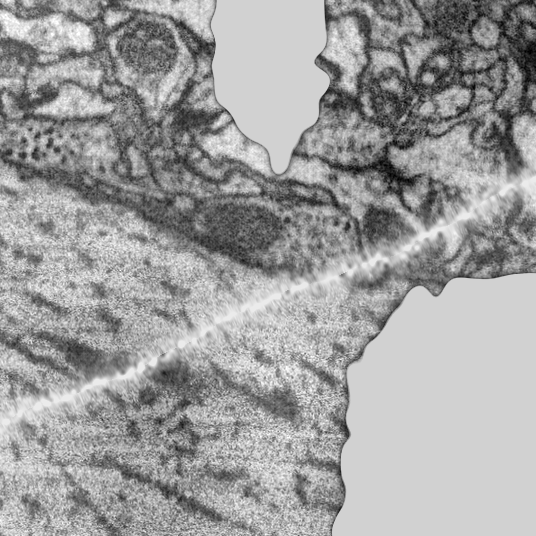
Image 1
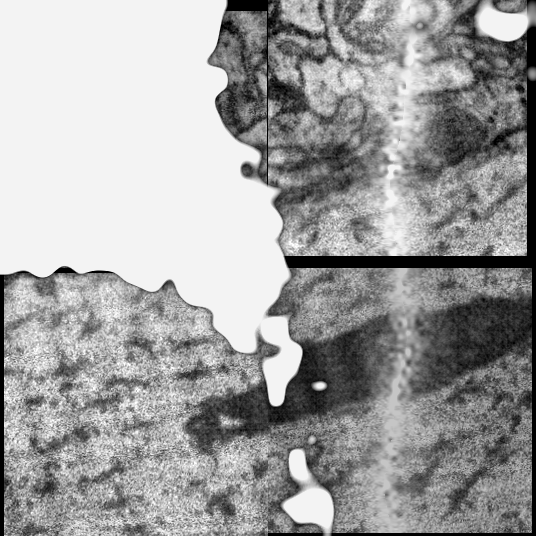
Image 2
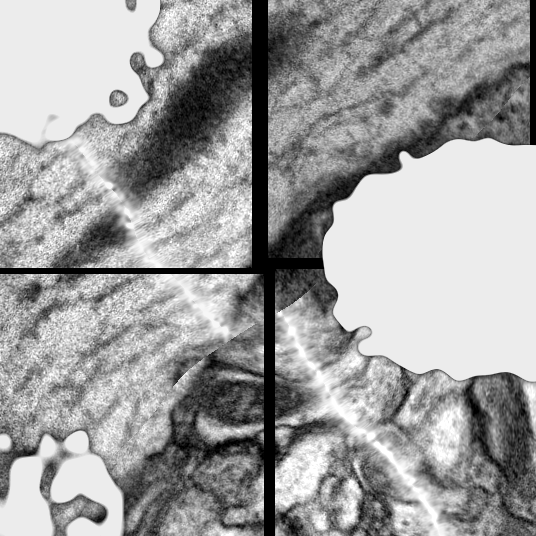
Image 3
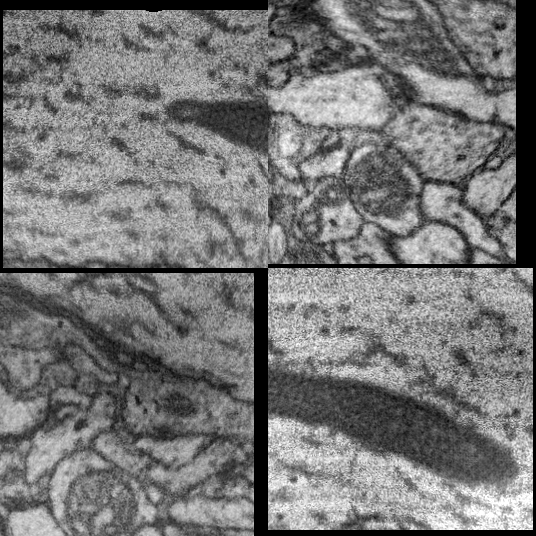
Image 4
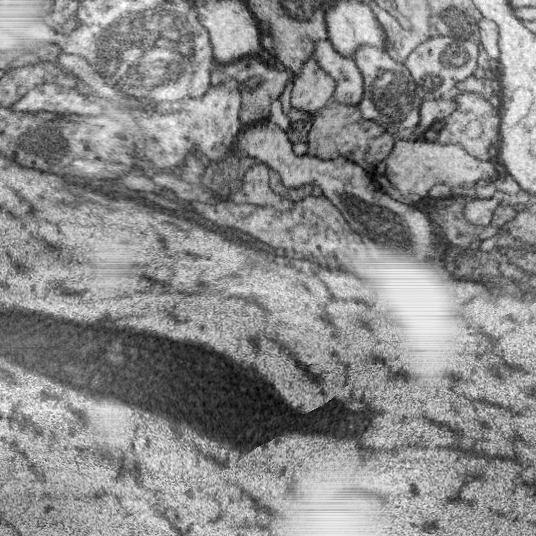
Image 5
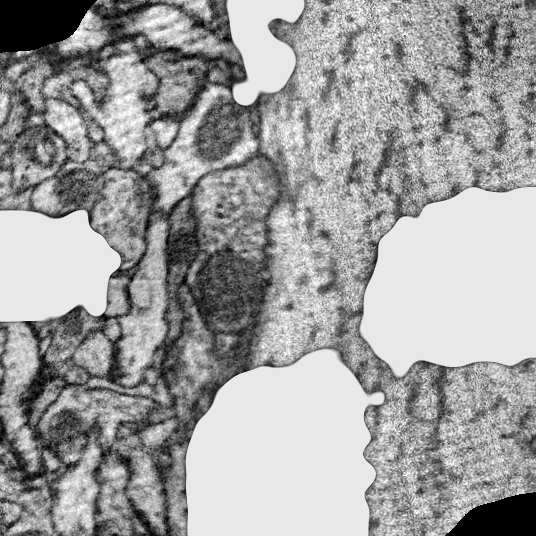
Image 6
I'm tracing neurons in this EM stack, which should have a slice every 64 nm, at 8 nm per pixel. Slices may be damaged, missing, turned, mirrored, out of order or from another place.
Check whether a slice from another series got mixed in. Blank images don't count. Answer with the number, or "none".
none

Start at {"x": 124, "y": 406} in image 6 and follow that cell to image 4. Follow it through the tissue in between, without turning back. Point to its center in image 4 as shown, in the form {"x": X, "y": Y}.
{"x": 100, "y": 505}

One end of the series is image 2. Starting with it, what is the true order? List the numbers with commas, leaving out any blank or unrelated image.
2, 5, 4, 3, 1, 6

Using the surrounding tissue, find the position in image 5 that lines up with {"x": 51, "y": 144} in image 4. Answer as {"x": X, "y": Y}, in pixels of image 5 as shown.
{"x": 490, "y": 393}

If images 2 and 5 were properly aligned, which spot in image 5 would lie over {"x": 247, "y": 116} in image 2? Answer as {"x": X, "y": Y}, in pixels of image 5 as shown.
{"x": 290, "y": 132}

